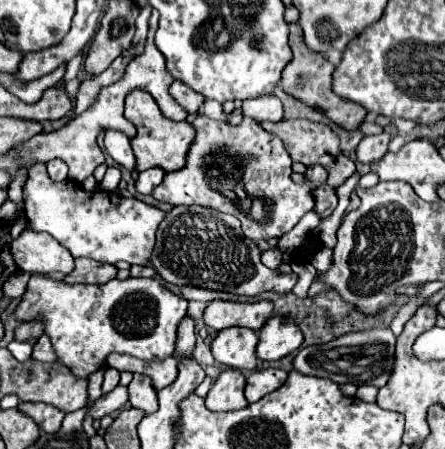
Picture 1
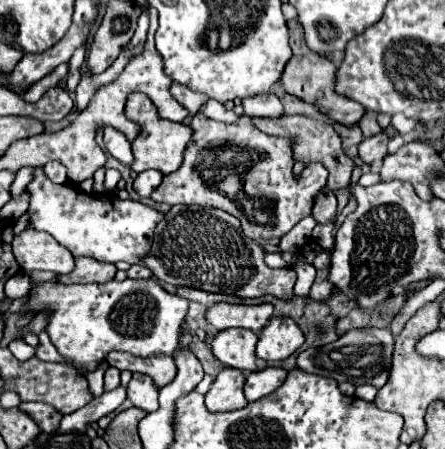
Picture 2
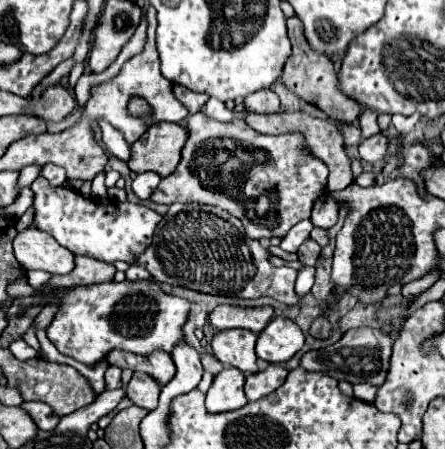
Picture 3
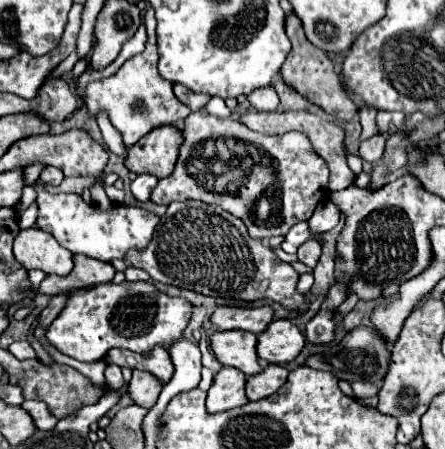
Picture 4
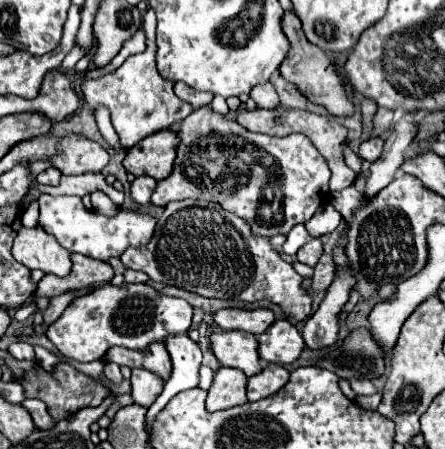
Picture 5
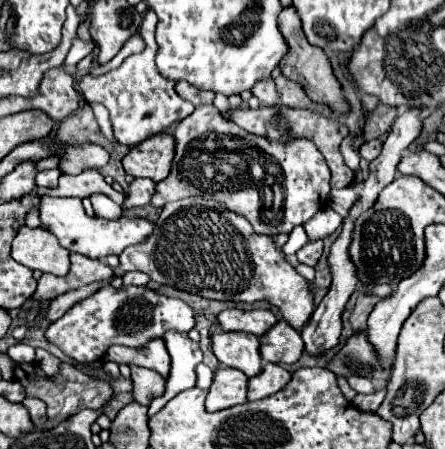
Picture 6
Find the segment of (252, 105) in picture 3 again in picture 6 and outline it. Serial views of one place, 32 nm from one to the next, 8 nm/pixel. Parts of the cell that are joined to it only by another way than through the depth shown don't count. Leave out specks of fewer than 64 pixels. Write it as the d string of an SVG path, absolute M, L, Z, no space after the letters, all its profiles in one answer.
M272 78L260 80L260 84L254 84L252 96L256 96L260 100L260 104L264 104L264 106L274 106L278 102L278 92L276 92Z

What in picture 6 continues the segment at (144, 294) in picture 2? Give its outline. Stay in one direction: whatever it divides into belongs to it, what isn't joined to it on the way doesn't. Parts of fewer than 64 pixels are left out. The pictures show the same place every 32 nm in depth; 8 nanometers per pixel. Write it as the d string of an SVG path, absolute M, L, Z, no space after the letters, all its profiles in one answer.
M102 286L100 292L76 302L60 320L52 322L46 330L48 342L56 344L66 356L80 364L102 360L112 344L128 348L144 348L154 338L162 338L164 332L190 332L194 328L194 310L178 298L168 298L146 286L112 288Z

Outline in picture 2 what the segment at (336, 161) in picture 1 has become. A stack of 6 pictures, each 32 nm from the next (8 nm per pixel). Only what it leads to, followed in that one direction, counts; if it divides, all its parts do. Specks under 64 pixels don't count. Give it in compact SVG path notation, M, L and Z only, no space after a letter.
M282 116L280 120L252 120L252 122L262 132L292 140L292 152L294 152L296 160L300 160L304 164L310 164L310 162L324 164L324 168L329 172L327 186L332 188L332 191L337 191L338 188L348 184L348 180L352 176L352 170L354 170L354 162L344 154L342 140L330 124L306 118L306 116Z

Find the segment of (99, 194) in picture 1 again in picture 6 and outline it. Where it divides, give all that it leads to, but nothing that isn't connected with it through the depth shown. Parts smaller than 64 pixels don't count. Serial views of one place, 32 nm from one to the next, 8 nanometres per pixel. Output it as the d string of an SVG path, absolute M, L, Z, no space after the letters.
M40 196L40 220L42 226L52 232L64 248L96 260L104 260L110 254L120 256L124 248L144 242L154 230L154 222L148 218L130 218L122 214L118 220L106 220L102 216L88 216L80 198Z

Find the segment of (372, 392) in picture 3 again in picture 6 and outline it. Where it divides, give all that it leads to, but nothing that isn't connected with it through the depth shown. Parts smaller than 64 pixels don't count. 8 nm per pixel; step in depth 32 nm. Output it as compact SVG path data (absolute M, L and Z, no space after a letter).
M348 378L348 384L358 392L358 394L372 394L374 392L374 384L368 378Z

